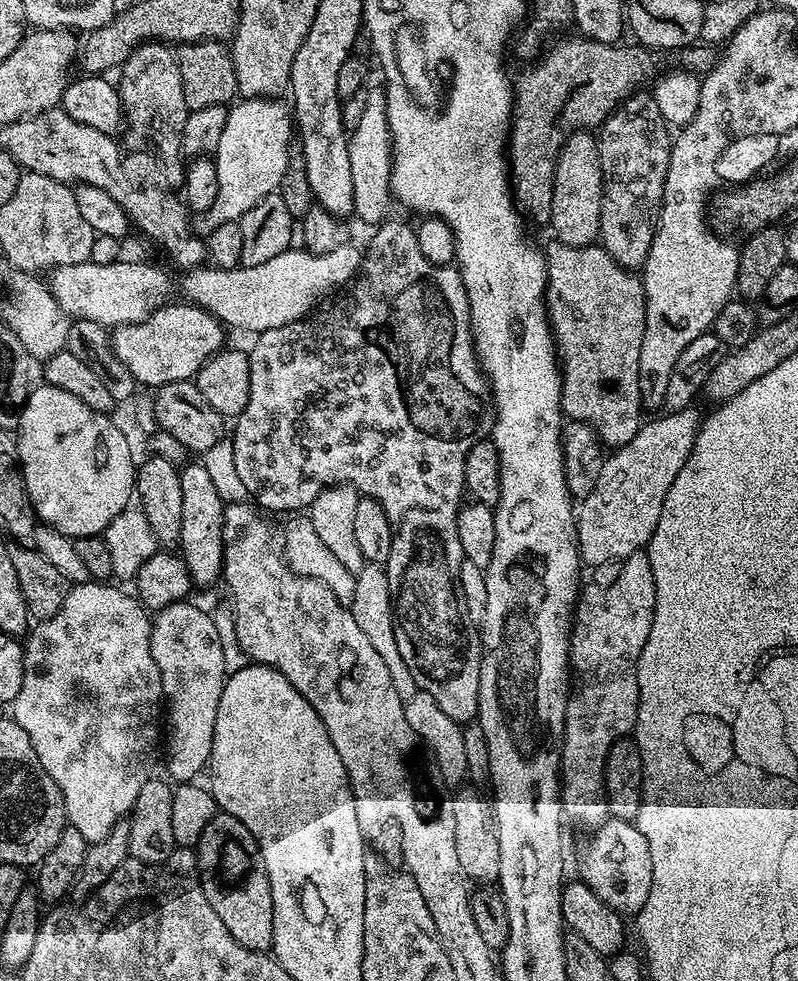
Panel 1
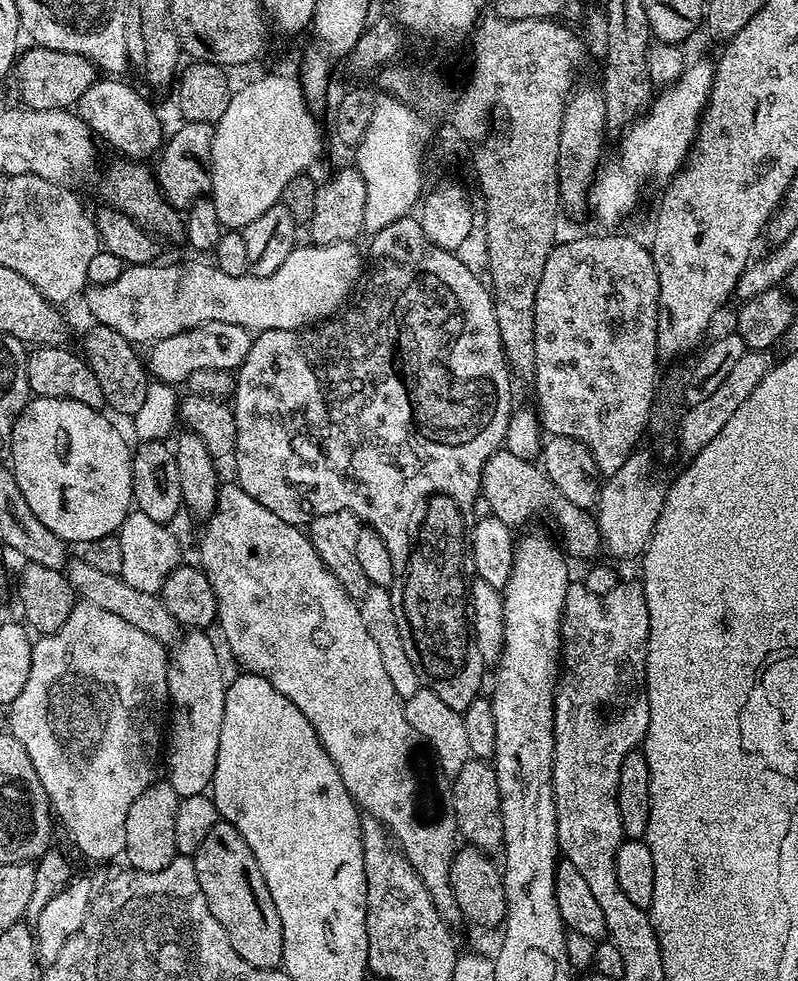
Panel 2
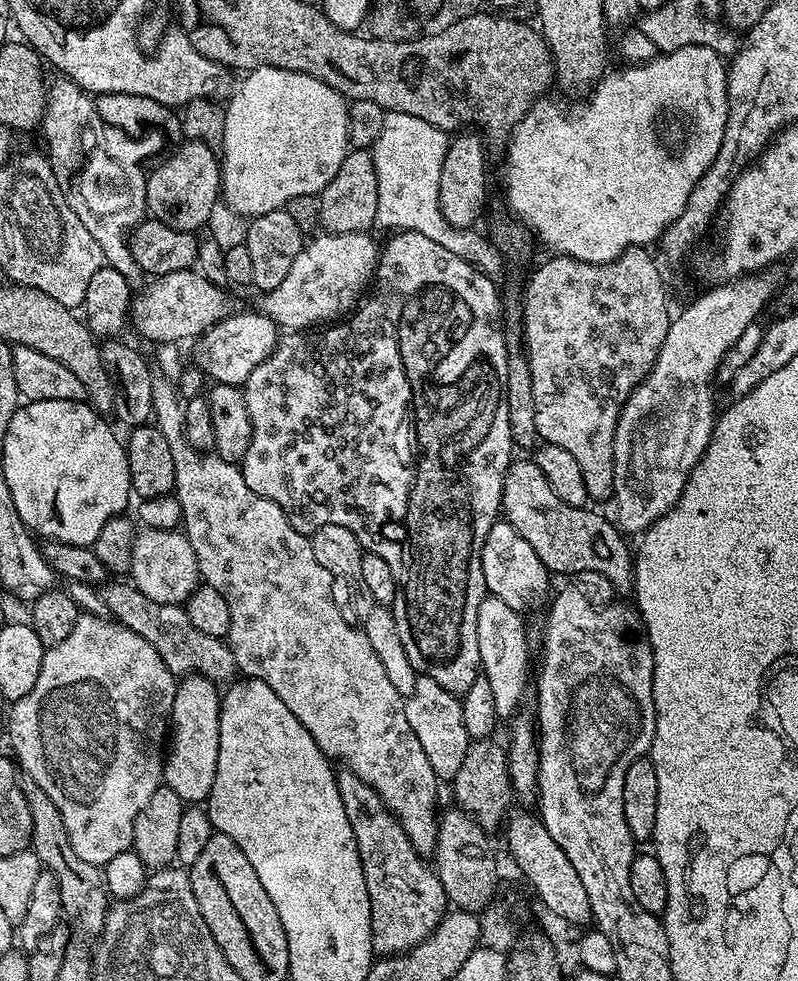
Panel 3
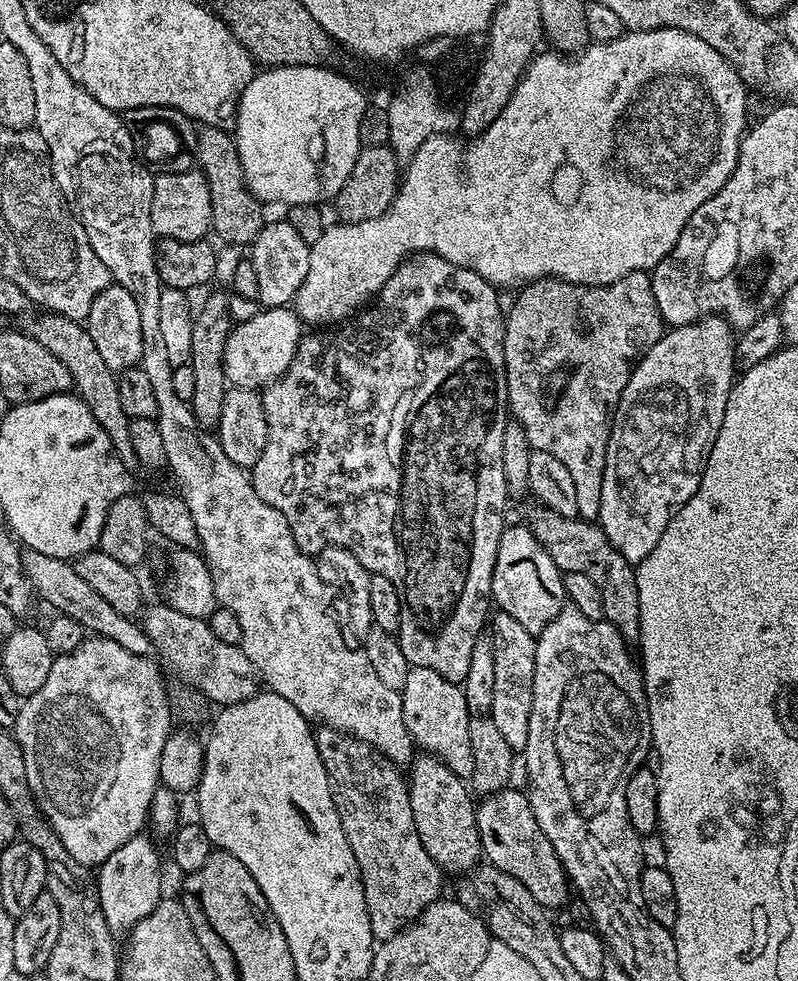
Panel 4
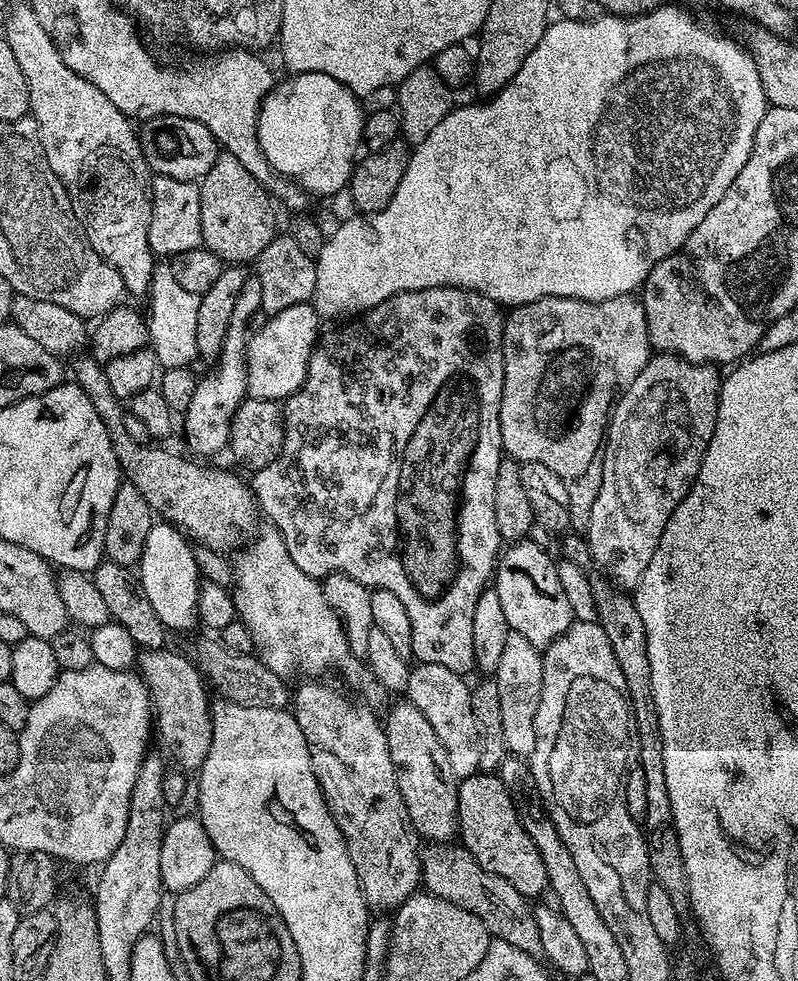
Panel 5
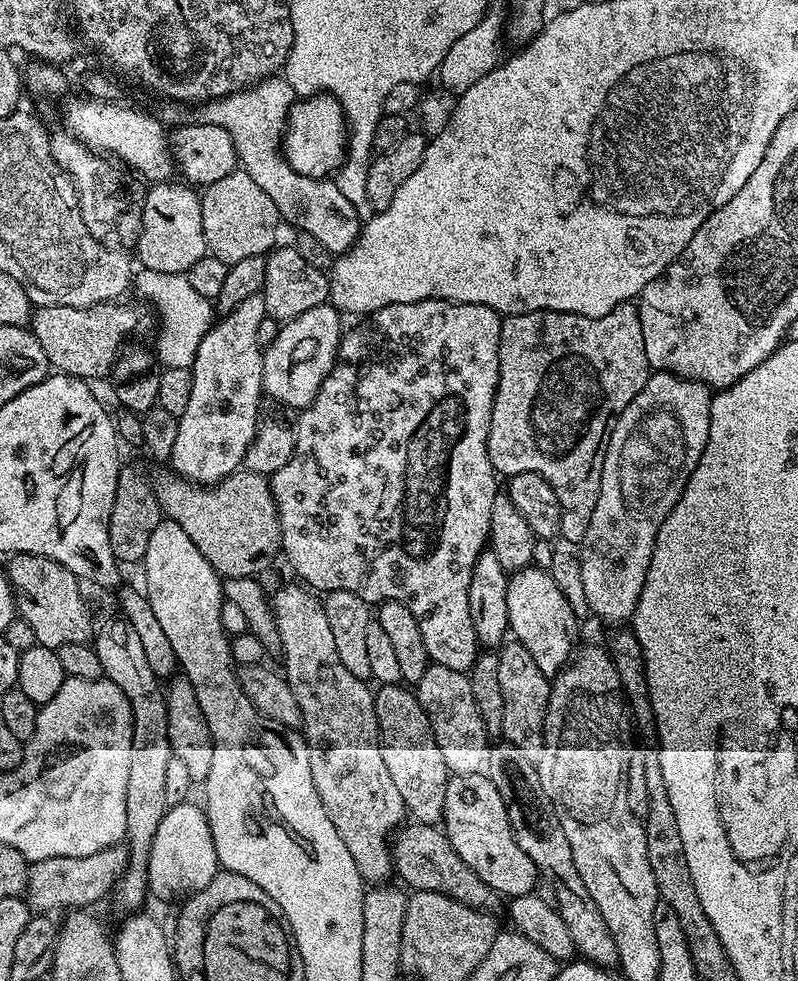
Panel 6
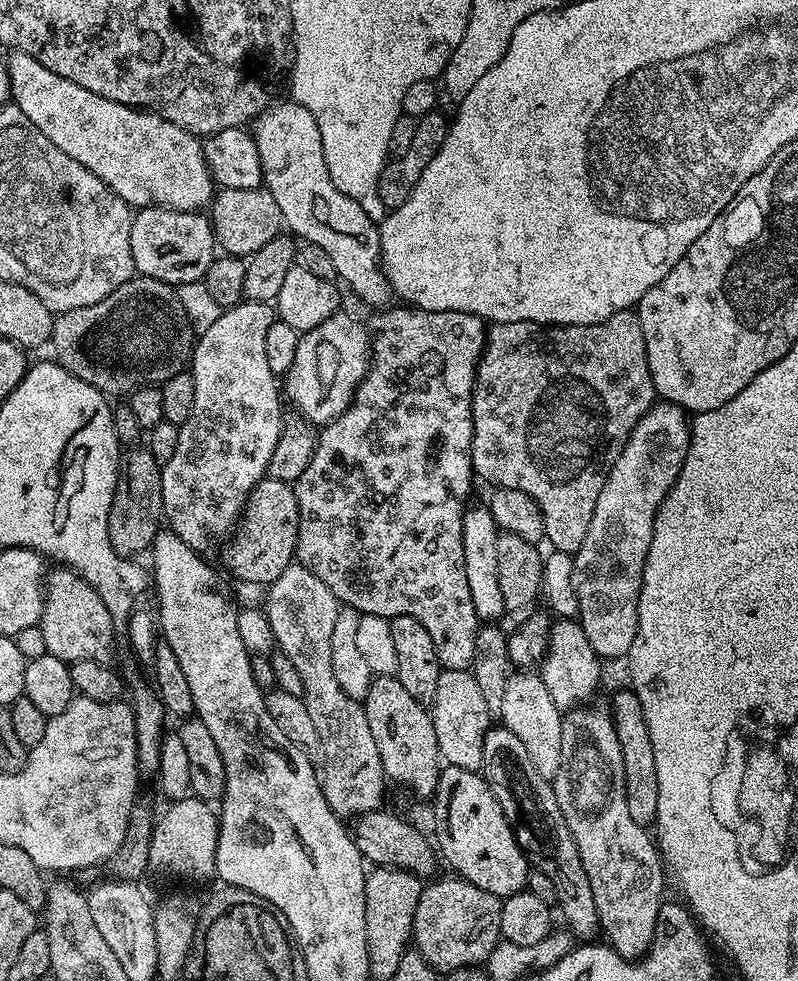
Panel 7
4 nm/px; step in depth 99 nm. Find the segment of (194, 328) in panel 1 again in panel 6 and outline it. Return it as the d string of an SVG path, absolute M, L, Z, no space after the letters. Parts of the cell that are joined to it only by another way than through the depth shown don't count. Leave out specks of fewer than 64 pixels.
M325 302L314 306L314 310L306 310L306 314L298 314L298 318L283 321L272 341L267 341L263 349L262 382L264 391L273 396L280 404L289 404L295 410L303 410L320 392L322 382L336 364L340 350L341 313Z

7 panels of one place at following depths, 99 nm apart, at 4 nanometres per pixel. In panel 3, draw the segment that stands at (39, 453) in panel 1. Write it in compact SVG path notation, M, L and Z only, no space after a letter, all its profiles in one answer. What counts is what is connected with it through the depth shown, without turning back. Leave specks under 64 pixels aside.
M34 400L24 402L17 407L16 412L10 418L10 426L6 426L6 438L2 442L4 456L2 462L6 466L6 482L10 485L10 495L14 497L14 510L18 510L18 518L28 528L29 532L45 541L57 540L63 544L74 546L90 546L94 538L98 538L98 530L110 522L110 518L121 515L128 504L128 496L133 495L132 483L130 482L130 466L128 465L128 453L125 445L116 437L116 432L107 424L105 417L96 412L92 405L83 400Z

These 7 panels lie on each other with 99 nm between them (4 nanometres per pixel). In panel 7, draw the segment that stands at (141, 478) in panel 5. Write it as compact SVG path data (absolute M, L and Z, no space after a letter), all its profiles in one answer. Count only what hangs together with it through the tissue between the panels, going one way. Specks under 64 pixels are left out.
M260 480L244 504L240 533L224 548L225 566L248 584L273 584L296 560L299 521L295 487L281 480Z

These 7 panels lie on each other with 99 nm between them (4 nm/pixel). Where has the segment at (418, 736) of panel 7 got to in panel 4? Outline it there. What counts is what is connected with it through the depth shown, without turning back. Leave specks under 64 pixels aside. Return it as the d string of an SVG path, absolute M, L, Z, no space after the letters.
M427 754L417 755L408 770L406 783L410 794L410 810L414 814L418 838L422 838L422 846L426 846L426 854L430 854L430 858L434 858L436 865L445 873L471 872L481 863L482 853L476 804L465 777L454 774L454 770L450 770L450 766L443 764L437 756Z

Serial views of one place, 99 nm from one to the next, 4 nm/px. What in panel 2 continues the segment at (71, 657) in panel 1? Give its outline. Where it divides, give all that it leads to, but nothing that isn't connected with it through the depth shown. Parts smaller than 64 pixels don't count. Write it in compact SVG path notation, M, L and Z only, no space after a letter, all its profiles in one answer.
M78 602L74 606L74 610L70 610L70 618L66 618L66 622L62 622L62 626L54 634L49 636L40 636L32 645L32 653L30 654L30 678L26 681L26 686L22 689L22 694L18 694L18 698L14 698L14 702L7 709L8 724L7 731L12 733L14 738L18 738L18 742L22 742L22 746L26 746L26 754L30 754L30 762L34 762L34 770L38 770L38 778L42 782L42 786L48 795L48 801L52 803L55 815L64 823L66 831L72 835L72 840L76 843L76 848L88 860L112 860L115 856L119 857L126 846L126 814L130 810L130 806L134 802L134 798L138 798L138 794L142 794L142 790L146 790L157 779L156 776L156 759L158 761L162 756L162 741L166 736L166 709L169 707L168 696L168 658L169 649L162 642L158 642L154 638L150 638L150 634L144 633L143 630L138 630L134 626L130 626L130 622L125 622L123 618L118 618L118 614L110 614L110 610L101 610L99 606L93 604L85 604Z

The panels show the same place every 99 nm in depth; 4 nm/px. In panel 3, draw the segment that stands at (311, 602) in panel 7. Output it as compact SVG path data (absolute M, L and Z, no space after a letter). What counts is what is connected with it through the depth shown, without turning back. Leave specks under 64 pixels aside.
M340 770L336 772L336 785L338 794L342 794L342 806L346 806L346 818L350 818L350 826L356 835L362 874L366 878L366 890L370 894L373 953L385 957L409 952L440 925L440 920L449 911L446 890L442 890L442 882L436 877L435 867L414 850L396 815L384 805L380 795L369 784L358 778L358 774Z

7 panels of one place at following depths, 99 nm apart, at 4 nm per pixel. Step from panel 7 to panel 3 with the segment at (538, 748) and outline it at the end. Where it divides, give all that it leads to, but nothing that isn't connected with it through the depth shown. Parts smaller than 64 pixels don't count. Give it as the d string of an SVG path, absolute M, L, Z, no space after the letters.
M491 594L485 595L485 600L476 608L476 628L474 635L478 638L478 654L480 655L480 666L482 674L490 682L494 693L494 710L497 717L512 718L517 715L516 707L524 696L524 691L530 688L530 672L528 676L528 634L524 630L524 616L515 612L502 598Z

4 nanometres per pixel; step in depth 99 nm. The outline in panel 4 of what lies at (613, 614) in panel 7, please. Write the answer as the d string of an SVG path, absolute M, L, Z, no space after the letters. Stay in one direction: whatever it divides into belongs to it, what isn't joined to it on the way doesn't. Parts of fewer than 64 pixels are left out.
M706 316L703 320L697 320L696 323L687 324L681 328L669 327L660 340L654 342L650 350L646 350L646 354L637 362L635 370L630 374L626 382L626 390L622 390L616 412L612 416L612 429L606 450L606 470L602 478L602 508L598 517L598 523L603 528L610 546L614 546L614 550L618 550L618 554L622 554L622 558L626 558L629 564L633 566L641 564L648 557L650 550L658 546L658 538L662 538L662 530L670 526L670 518L674 518L676 511L686 502L690 502L690 498L694 498L698 490L698 482L702 482L702 474L710 450L714 446L714 438L718 438L722 418L726 418L726 402L730 398L730 390L737 376L736 336L723 319L715 316Z

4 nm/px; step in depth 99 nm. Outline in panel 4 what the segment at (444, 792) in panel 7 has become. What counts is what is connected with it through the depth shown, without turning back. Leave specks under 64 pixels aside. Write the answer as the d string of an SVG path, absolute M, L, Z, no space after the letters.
M509 786L483 797L476 804L476 821L480 851L487 863L510 874L510 878L518 878L518 882L522 882L522 886L534 894L534 902L546 910L560 908L567 902L570 893L568 875L554 846L550 846L550 838L542 834L542 826L538 826L538 818L534 818L534 810L523 791Z

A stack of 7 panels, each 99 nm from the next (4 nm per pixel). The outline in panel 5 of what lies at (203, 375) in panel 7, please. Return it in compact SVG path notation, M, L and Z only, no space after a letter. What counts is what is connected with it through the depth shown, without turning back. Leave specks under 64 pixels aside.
M255 274L246 278L246 286L242 286L242 294L238 294L238 302L234 305L234 318L230 318L230 330L226 330L226 342L220 355L216 357L214 366L205 376L201 375L196 382L194 398L187 412L183 413L184 436L188 439L188 448L193 457L212 456L215 452L228 448L228 439L232 429L232 419L238 406L248 396L248 367L246 366L246 350L248 349L248 323L250 318L262 309L262 282L258 282Z

